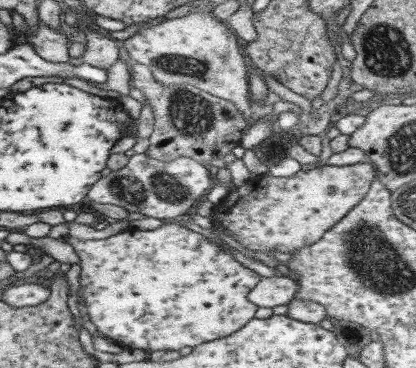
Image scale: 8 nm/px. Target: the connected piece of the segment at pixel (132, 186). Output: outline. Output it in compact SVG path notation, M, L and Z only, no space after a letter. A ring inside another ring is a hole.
M134 154L125 167L100 177L88 191L87 202L116 205L129 213L140 213L159 220L188 218L197 204L207 195L213 185L209 171L201 164L188 157L171 161L157 160L147 154Z

